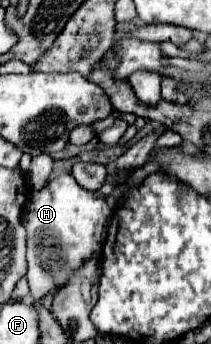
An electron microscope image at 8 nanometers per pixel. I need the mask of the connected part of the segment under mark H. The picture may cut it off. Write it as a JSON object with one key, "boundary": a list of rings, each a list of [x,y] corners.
{"boundary":[[[60,174],[42,190],[30,194],[24,206],[24,228],[28,234],[26,278],[30,284],[30,294],[36,302],[58,292],[58,288],[68,282],[68,276],[72,272],[76,272],[88,258],[102,250],[108,230],[108,216],[110,208],[106,204],[106,198],[78,186],[72,174]]]}

